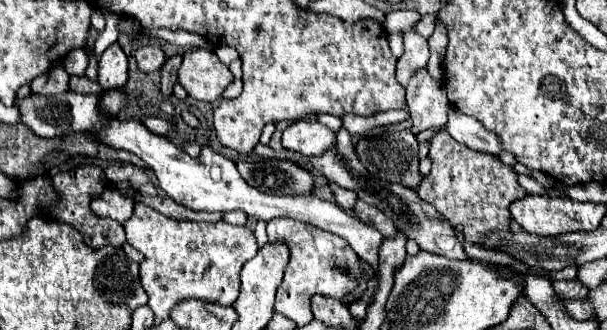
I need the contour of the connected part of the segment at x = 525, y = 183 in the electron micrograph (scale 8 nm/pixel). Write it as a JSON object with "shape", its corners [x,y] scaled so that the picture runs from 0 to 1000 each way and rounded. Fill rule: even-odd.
{"shape":[[[857,527],[853,533],[853,552],[871,588],[896,588],[896,564],[890,564],[885,548],[868,530]]]}

